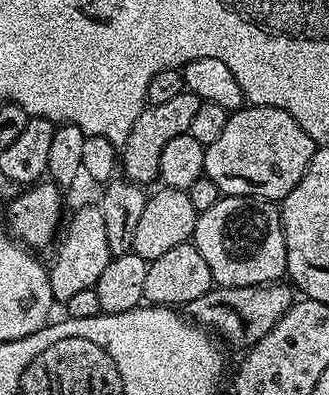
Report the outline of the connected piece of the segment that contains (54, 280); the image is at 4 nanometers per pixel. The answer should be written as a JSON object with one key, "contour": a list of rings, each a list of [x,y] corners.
{"contour":[[[91,202],[84,208],[79,208],[66,221],[65,231],[58,241],[59,253],[55,256],[55,261],[49,264],[49,275],[51,277],[51,289],[56,301],[66,302],[73,298],[80,290],[89,290],[95,287],[97,278],[105,271],[105,266],[109,266],[112,254],[109,250],[109,242],[105,235],[105,218],[101,214],[98,203]]]}

